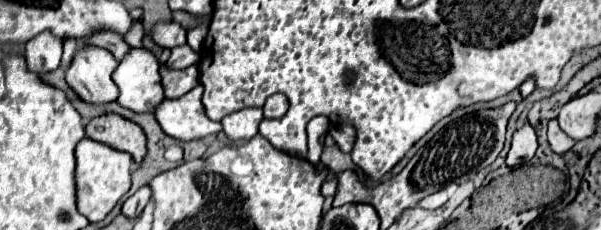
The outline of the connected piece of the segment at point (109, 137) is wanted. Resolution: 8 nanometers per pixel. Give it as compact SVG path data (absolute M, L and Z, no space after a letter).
M102 114L92 118L86 126L86 136L132 154L134 162L140 162L146 152L146 136L142 128L120 114Z

